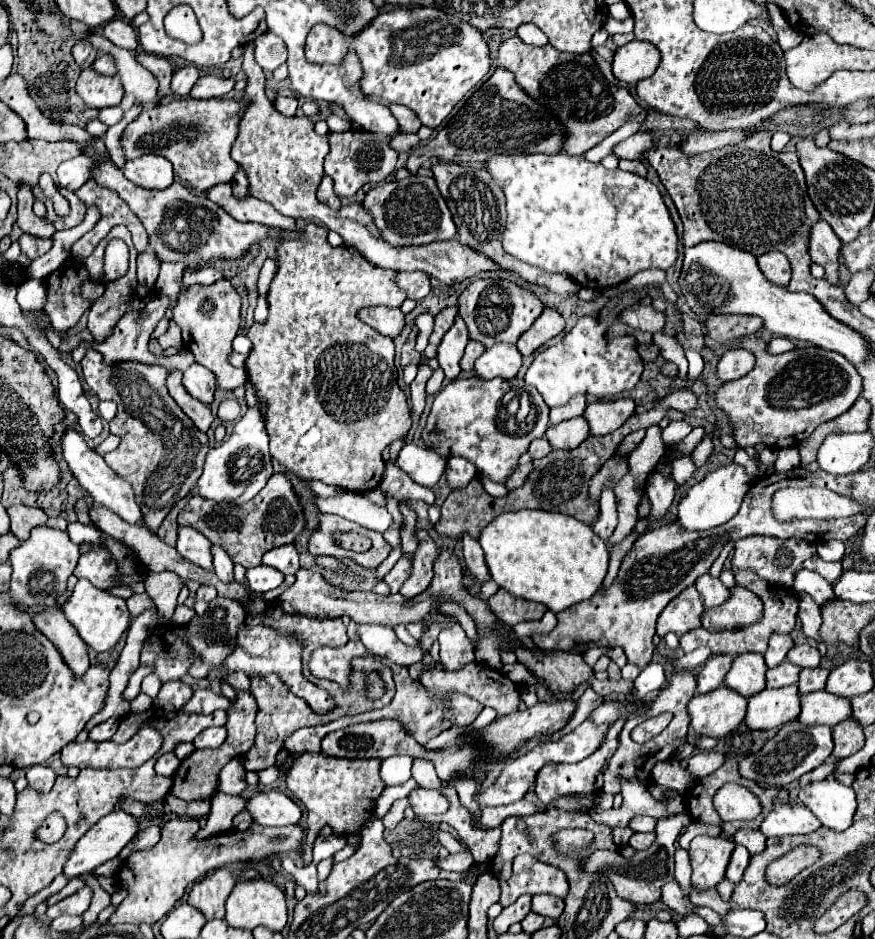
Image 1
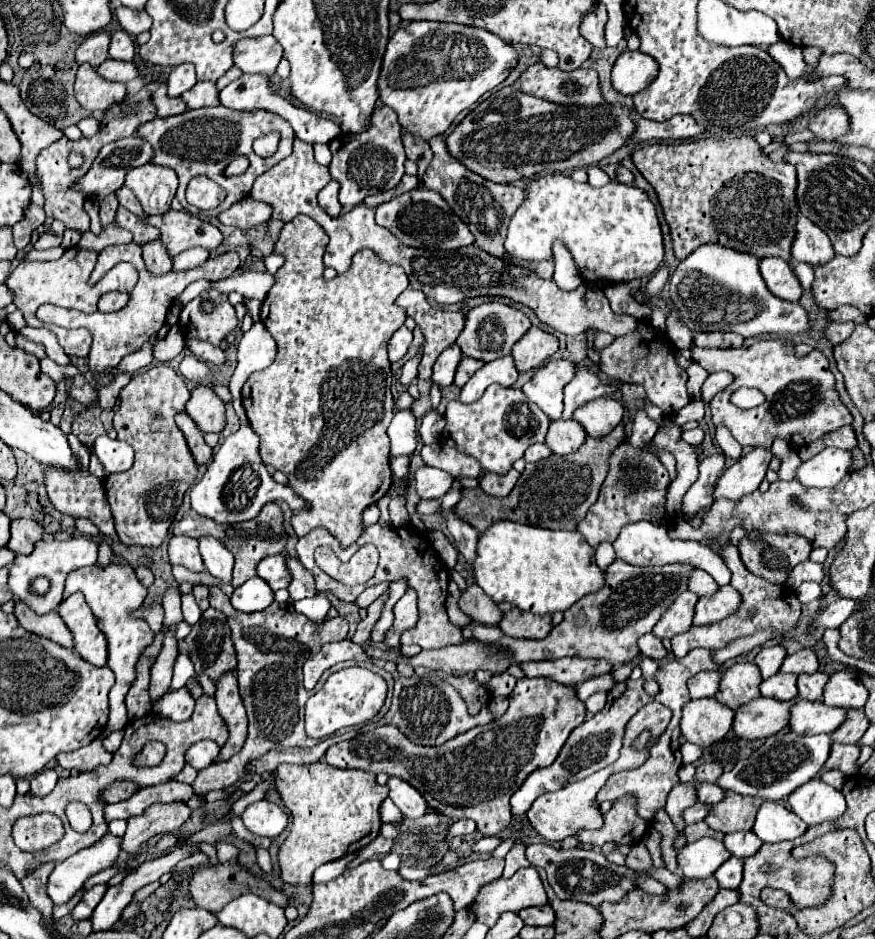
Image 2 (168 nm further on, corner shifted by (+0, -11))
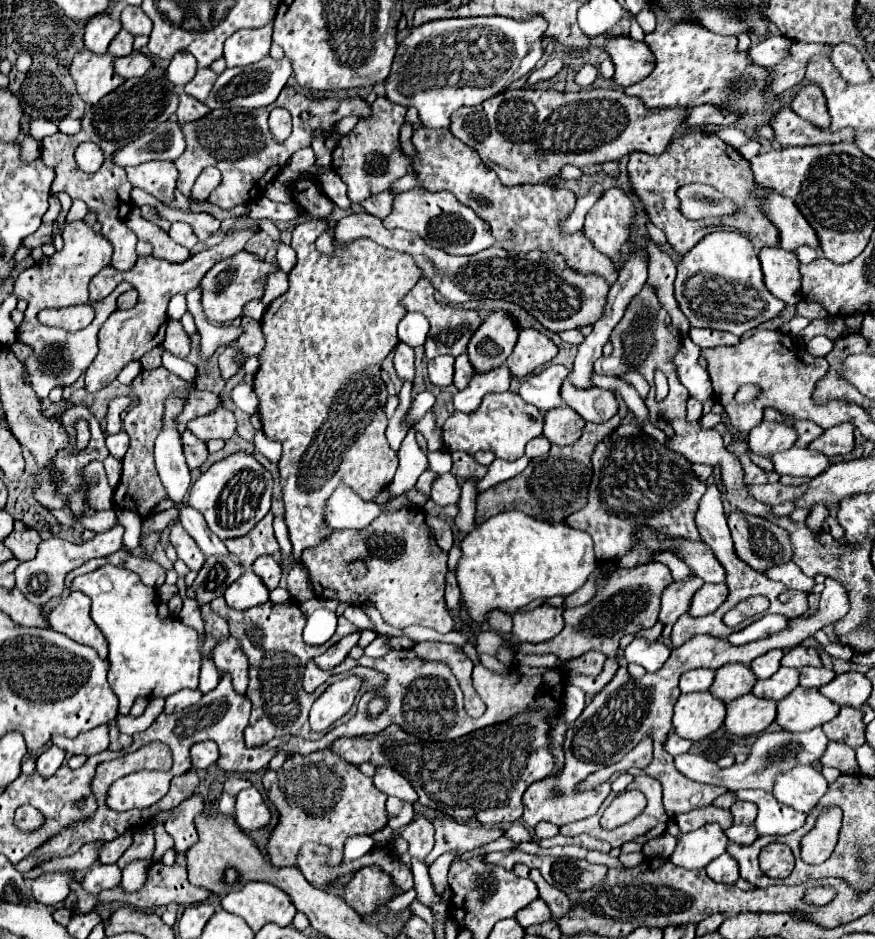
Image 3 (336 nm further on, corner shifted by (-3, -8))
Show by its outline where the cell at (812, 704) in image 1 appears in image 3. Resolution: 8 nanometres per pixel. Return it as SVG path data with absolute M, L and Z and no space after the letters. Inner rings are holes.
M796 688L790 696L778 702L776 722L788 732L804 732L816 726L824 726L840 710L838 704L832 704L816 688Z

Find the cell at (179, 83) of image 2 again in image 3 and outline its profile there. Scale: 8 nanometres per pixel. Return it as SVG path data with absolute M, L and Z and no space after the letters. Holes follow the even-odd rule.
M178 52L166 70L168 80L176 88L184 88L194 78L194 74L196 74L196 58L188 52Z

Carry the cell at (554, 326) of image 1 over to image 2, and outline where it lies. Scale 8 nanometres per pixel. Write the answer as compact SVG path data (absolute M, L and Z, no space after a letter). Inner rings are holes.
M531 327L521 341L513 345L513 359L515 359L515 369L519 373L531 371L539 367L543 361L547 361L551 355L555 355L559 349L559 341L545 333L539 327Z

